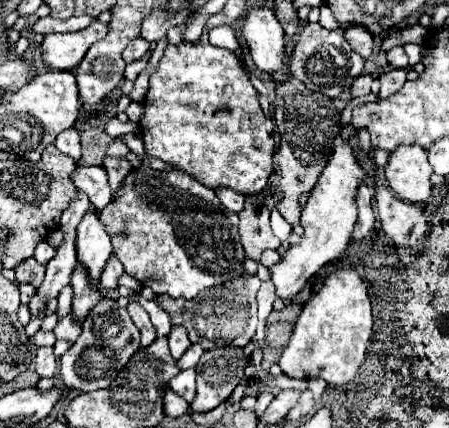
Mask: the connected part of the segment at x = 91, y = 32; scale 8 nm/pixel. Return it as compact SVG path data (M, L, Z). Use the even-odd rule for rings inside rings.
M93 20L93 24L85 30L67 32L67 34L47 34L41 52L47 66L57 70L73 70L81 58L87 54L91 44L107 36L107 24Z

